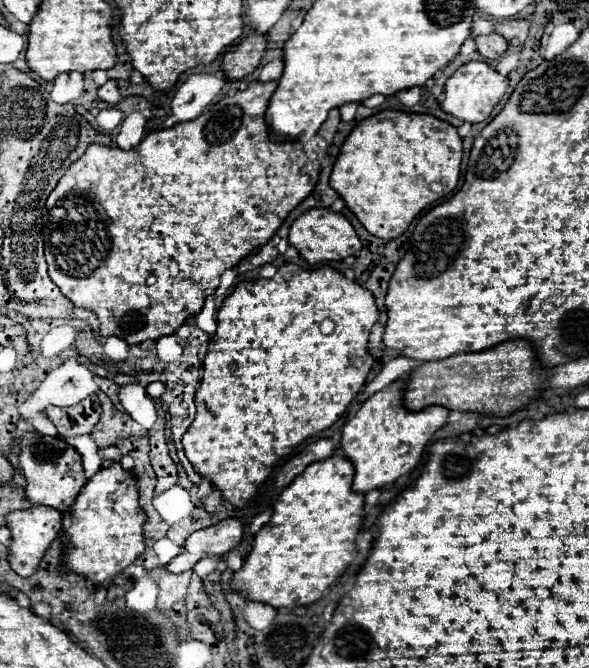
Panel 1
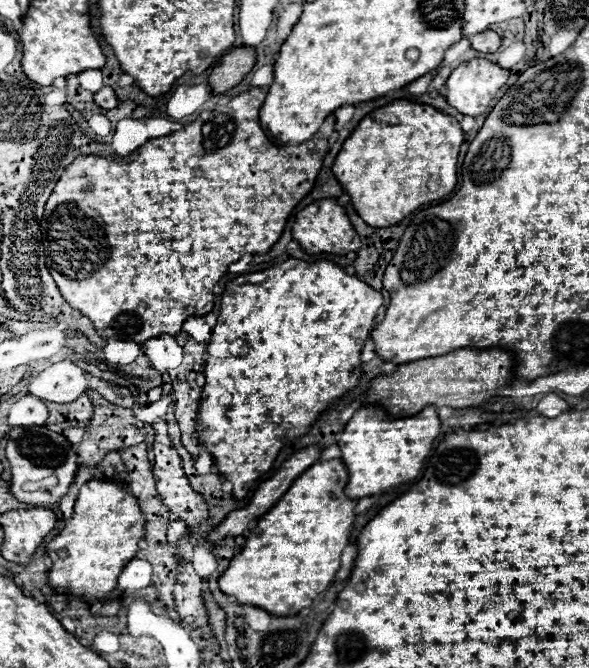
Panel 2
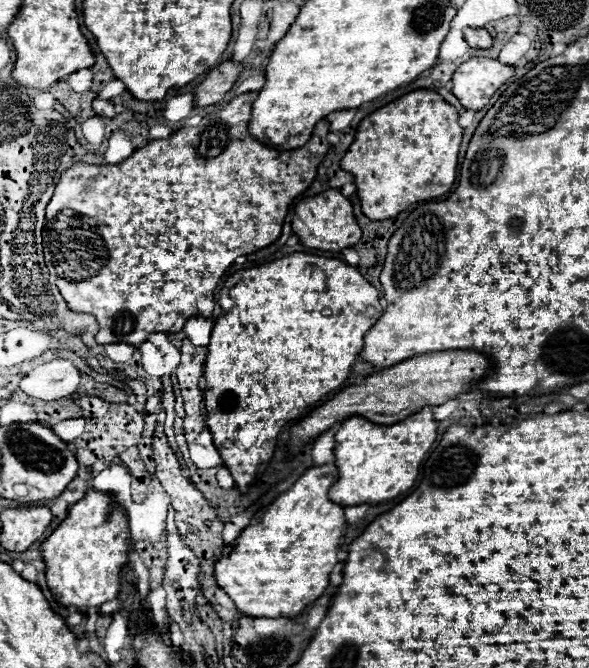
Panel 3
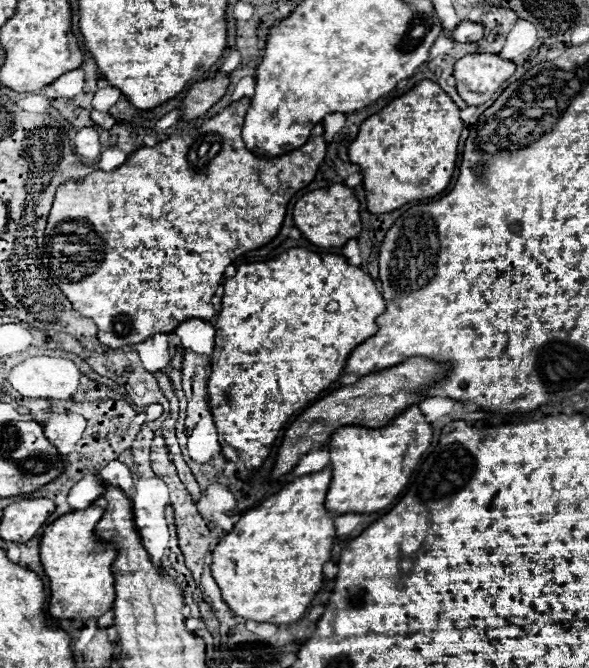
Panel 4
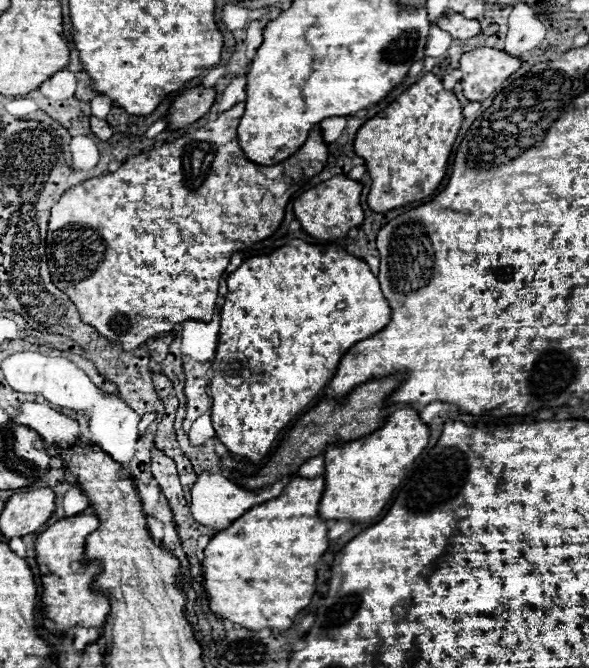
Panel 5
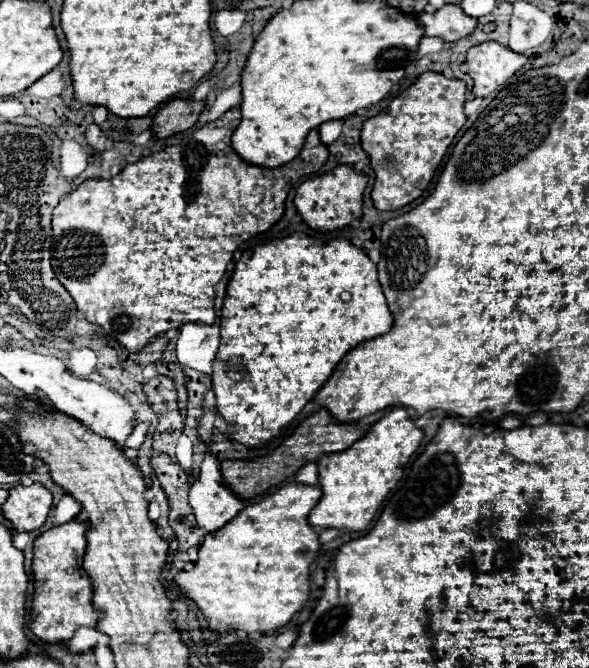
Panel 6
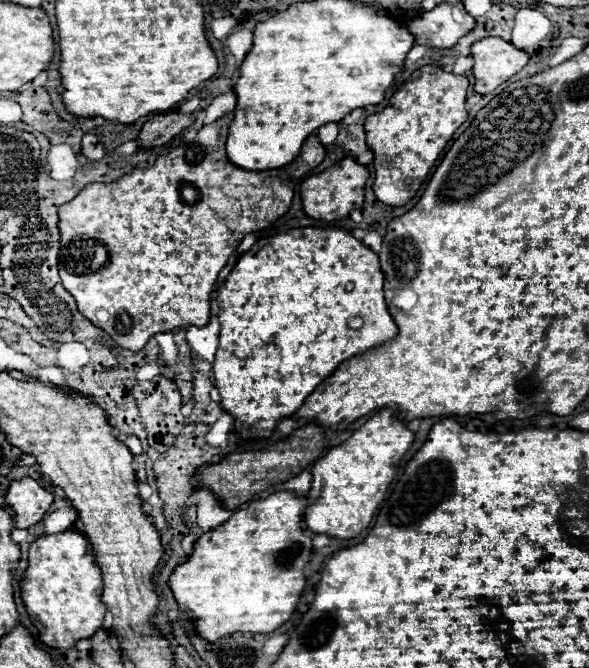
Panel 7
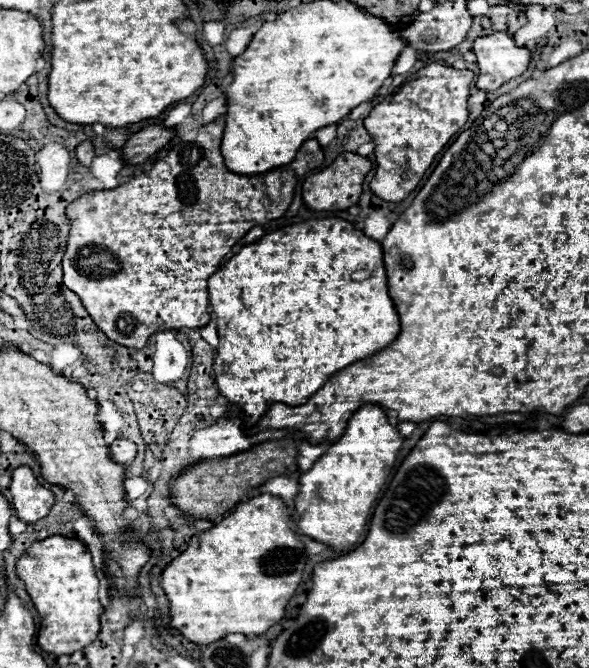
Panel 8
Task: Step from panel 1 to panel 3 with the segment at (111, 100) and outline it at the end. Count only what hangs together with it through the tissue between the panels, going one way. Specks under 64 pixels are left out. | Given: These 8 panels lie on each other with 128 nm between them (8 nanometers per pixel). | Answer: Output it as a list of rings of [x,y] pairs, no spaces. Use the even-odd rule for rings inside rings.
[[[96,98],[96,100],[92,102],[92,108],[94,108],[94,112],[96,112],[98,116],[102,116],[102,118],[114,118],[114,116],[116,116],[116,108],[114,108],[114,104],[112,104],[110,100],[100,100],[100,98]]]

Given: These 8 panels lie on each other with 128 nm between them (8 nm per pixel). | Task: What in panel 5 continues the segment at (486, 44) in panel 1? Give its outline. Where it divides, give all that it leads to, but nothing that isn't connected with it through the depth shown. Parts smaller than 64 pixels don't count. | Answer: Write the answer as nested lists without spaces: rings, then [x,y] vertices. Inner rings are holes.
[[[452,14],[448,18],[440,18],[438,26],[442,30],[450,32],[452,38],[456,38],[456,40],[468,40],[468,38],[474,38],[482,32],[478,20],[468,20],[462,14]]]

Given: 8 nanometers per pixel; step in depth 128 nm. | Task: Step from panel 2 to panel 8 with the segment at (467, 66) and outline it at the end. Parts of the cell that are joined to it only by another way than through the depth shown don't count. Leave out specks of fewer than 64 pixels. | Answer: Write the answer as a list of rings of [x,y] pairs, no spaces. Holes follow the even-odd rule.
[[[494,32],[490,36],[476,38],[472,52],[476,54],[480,68],[476,86],[486,92],[496,90],[504,82],[520,76],[530,64],[530,50],[518,48],[512,36],[506,32]]]

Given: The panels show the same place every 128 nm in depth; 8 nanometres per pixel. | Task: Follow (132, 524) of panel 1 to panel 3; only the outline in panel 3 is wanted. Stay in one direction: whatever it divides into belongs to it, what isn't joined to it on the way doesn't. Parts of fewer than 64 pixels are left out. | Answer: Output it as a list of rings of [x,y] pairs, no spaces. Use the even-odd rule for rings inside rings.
[[[88,490],[68,512],[68,518],[42,542],[40,552],[46,562],[48,588],[62,606],[76,606],[80,610],[100,608],[104,602],[118,598],[120,572],[134,548],[128,512],[110,494]]]

